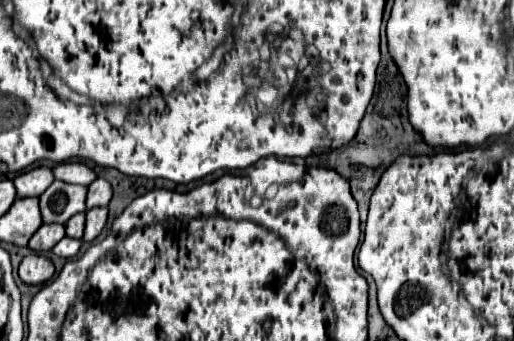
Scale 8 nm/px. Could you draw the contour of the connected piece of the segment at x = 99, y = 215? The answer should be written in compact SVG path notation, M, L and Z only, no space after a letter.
M91 208L91 212L87 212L87 220L85 220L85 234L83 234L83 242L93 242L99 232L103 230L107 222L107 208Z

